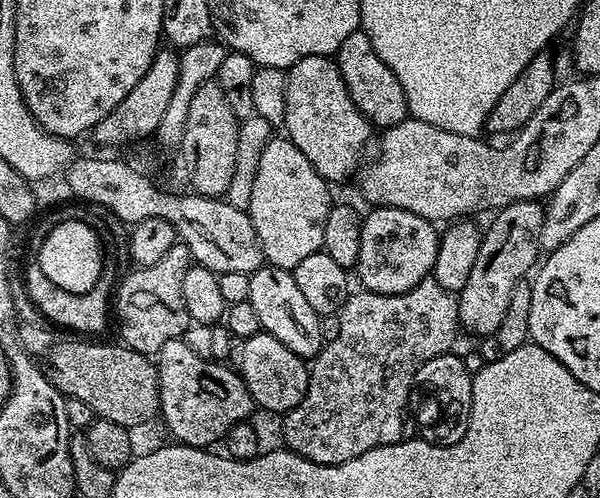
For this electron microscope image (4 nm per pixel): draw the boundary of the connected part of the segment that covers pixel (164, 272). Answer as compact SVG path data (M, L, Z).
M178 242L171 246L171 250L167 250L164 258L155 262L155 266L134 267L133 272L127 273L126 276L124 273L115 292L115 324L121 327L120 339L125 347L133 348L136 352L156 354L167 342L180 340L186 335L184 332L191 328L191 321L187 314L187 306L183 306L183 278L190 266L189 247Z

